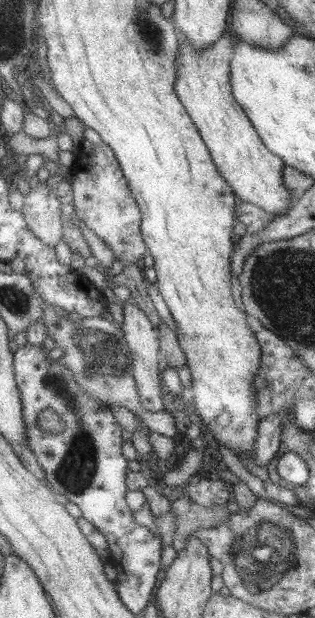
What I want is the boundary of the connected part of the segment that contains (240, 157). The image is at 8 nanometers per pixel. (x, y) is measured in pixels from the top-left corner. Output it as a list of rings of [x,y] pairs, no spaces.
[[[225,30],[212,45],[194,51],[185,41],[185,36],[180,35],[178,53],[174,58],[174,93],[196,126],[213,164],[233,194],[278,217],[288,211],[294,199],[282,183],[283,161],[262,143],[232,95],[229,82],[229,60],[233,56],[234,43],[232,39]]]

